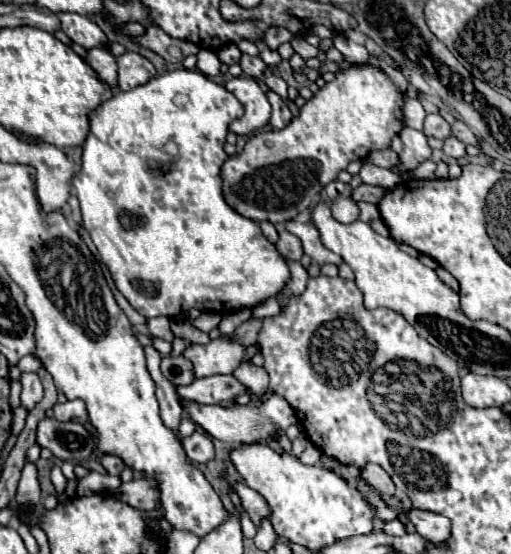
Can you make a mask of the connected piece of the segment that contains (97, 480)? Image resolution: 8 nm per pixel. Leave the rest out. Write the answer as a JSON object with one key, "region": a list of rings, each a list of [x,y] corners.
{"region":[[[90,471],[84,479],[78,479],[78,495],[88,495],[88,493],[104,493],[104,491],[114,491],[120,487],[120,475],[108,475],[108,473],[96,473]]]}

